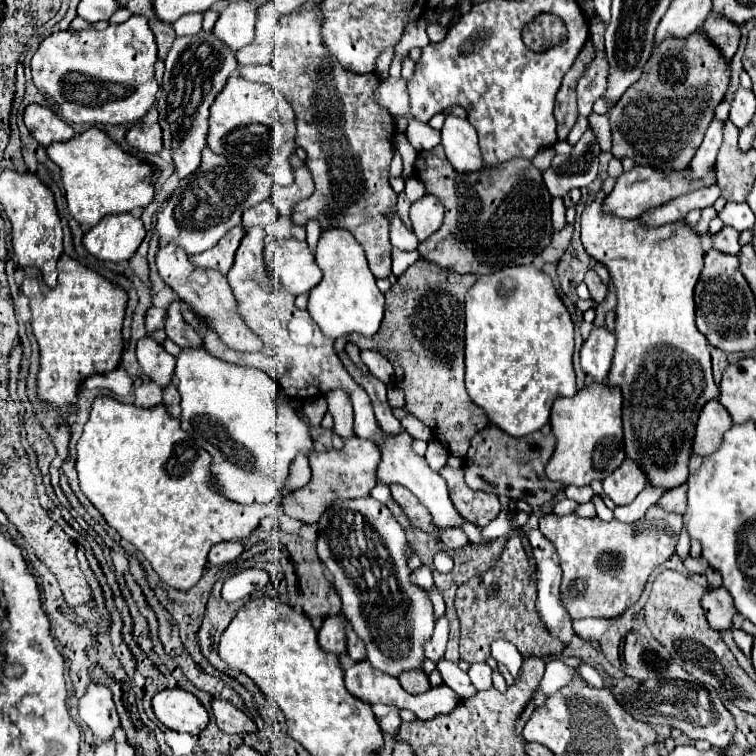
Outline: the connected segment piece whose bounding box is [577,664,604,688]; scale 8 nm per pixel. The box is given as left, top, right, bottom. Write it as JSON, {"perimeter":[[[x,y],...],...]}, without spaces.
{"perimeter":[[[581,664],[579,668],[577,668],[579,674],[581,675],[582,679],[586,681],[589,685],[595,688],[603,688],[603,680],[599,673],[589,666],[589,664]]]}

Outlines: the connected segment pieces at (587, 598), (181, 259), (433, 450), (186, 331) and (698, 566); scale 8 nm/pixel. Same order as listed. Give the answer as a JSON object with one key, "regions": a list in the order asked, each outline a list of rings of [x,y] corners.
{"regions":[[[[651,506],[645,512],[645,516],[633,524],[623,524],[617,520],[603,522],[599,518],[579,518],[577,514],[567,514],[567,516],[545,514],[539,520],[539,530],[555,546],[559,554],[559,564],[563,570],[561,600],[569,616],[571,618],[617,618],[633,602],[639,600],[649,574],[675,554],[675,544],[681,532],[681,516],[665,512],[657,506]]],[[[167,244],[159,248],[157,252],[157,268],[165,284],[179,296],[181,302],[185,302],[199,318],[205,318],[209,326],[217,332],[217,336],[233,350],[243,352],[257,352],[261,350],[261,338],[247,330],[245,322],[241,322],[241,314],[237,314],[237,300],[233,298],[231,286],[227,284],[225,274],[217,270],[203,270],[189,262],[185,250],[181,250],[175,244]]],[[[429,440],[429,448],[427,448],[427,454],[425,454],[425,460],[435,472],[441,472],[441,468],[447,464],[447,456],[449,456],[449,452],[443,452],[439,448],[439,442]]],[[[173,300],[171,306],[167,308],[165,332],[167,332],[167,338],[173,340],[175,344],[179,344],[181,348],[185,348],[185,346],[201,346],[203,344],[203,340],[195,334],[195,330],[183,320],[179,300]]],[[[687,556],[685,568],[687,568],[691,574],[705,574],[707,568],[709,568],[709,564],[707,564],[703,558],[691,558],[691,556]]]]}

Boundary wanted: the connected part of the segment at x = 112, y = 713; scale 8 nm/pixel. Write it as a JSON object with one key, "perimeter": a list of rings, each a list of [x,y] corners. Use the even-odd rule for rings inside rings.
{"perimeter":[[[91,684],[79,700],[79,718],[91,728],[97,744],[113,738],[115,730],[121,726],[111,690],[99,684]]]}

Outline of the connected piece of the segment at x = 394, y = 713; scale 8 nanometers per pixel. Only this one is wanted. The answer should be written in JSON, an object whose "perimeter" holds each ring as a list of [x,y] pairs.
{"perimeter":[[[391,708],[387,716],[379,718],[379,726],[381,726],[381,730],[385,730],[385,732],[389,732],[389,734],[395,734],[395,732],[399,730],[399,726],[401,726],[399,710],[397,710],[397,708]]]}

